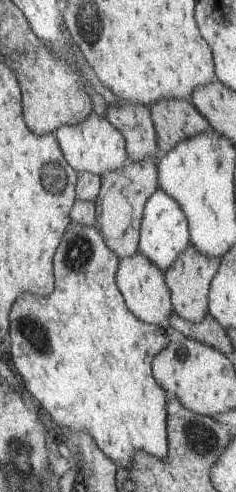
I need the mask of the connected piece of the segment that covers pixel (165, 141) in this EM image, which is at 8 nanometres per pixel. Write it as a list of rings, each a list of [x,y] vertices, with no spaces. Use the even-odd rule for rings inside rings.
[[[163,99],[157,101],[151,109],[158,148],[162,154],[167,154],[181,141],[197,136],[211,127],[191,100]]]

